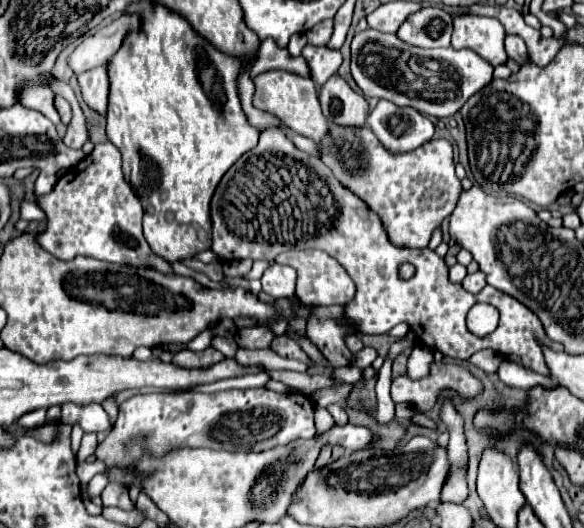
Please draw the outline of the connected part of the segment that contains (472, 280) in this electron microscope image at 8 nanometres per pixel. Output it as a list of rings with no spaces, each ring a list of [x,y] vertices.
[[[483,271],[469,273],[469,275],[463,279],[463,287],[465,287],[469,293],[479,293],[485,285],[487,285],[487,281],[485,281],[485,273],[483,273]]]

